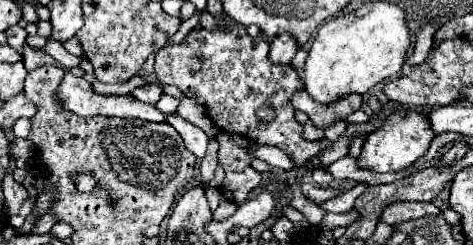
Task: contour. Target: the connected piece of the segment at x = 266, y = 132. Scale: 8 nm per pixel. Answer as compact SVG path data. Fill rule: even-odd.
M232 27L226 33L220 31L206 31L206 29L192 29L180 43L172 43L156 51L156 75L162 83L176 85L186 97L198 101L204 109L208 109L208 117L212 123L224 131L224 133L241 134L246 139L258 143L258 145L272 145L282 149L294 169L306 165L312 157L320 155L322 151L322 139L320 141L308 141L302 137L302 123L294 117L294 107L290 105L290 97L296 89L302 89L302 79L292 69L292 65L274 65L268 59L268 41L258 35L250 37L244 27Z

